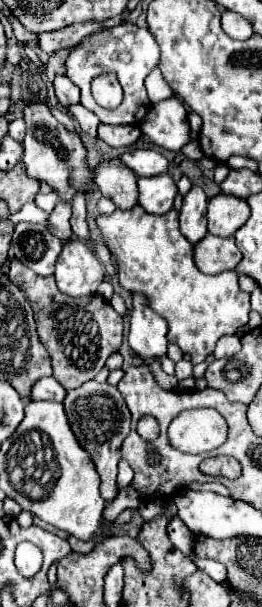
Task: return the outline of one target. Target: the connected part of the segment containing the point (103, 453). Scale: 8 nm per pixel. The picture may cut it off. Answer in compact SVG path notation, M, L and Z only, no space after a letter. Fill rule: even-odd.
M87 381L79 389L67 391L67 397L63 401L65 413L71 425L71 431L75 433L79 445L91 455L93 465L101 479L101 497L105 501L113 501L117 497L117 463L121 459L121 443L129 433L131 427L131 413L117 391L117 387L109 383L97 383Z

